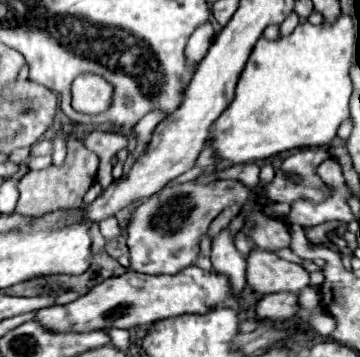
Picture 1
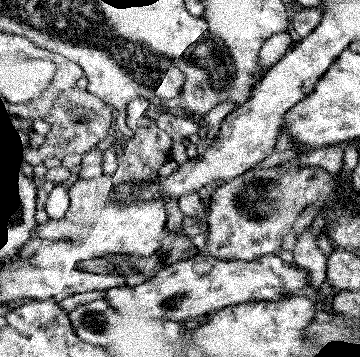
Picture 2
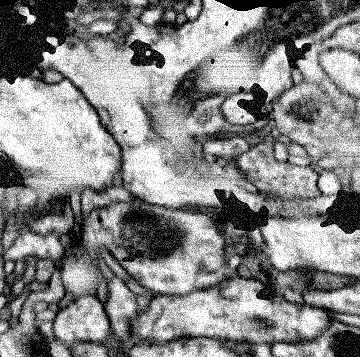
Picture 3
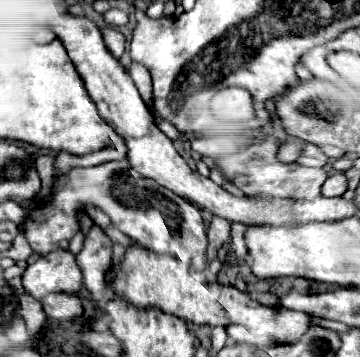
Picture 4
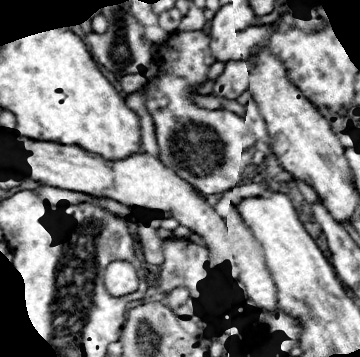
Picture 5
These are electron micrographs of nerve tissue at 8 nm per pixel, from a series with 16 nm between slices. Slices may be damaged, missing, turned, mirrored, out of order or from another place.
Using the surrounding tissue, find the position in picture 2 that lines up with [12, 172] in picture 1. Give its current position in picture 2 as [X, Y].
[63, 178]

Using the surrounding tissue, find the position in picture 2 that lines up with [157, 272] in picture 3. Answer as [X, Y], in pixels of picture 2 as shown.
[262, 234]

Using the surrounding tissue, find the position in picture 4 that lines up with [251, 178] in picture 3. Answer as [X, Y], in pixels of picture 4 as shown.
[238, 182]

